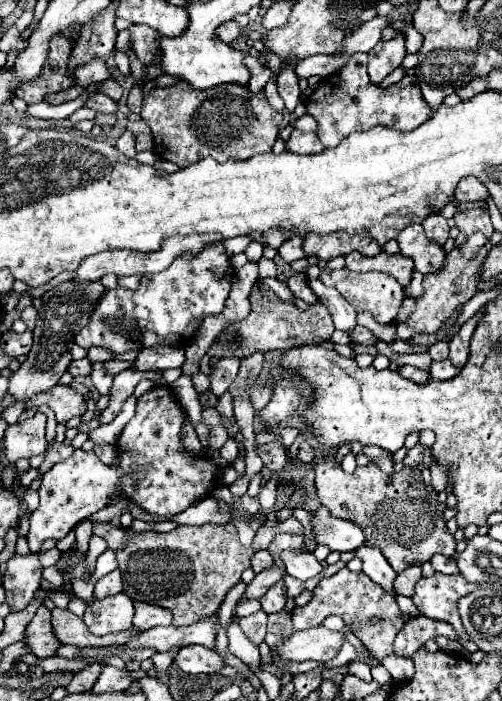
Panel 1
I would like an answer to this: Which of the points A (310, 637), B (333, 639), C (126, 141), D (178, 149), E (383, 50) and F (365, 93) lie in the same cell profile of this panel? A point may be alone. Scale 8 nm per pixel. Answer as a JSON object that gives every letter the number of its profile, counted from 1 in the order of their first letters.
{"A":1,"B":1,"C":2,"D":3,"E":4,"F":5}

